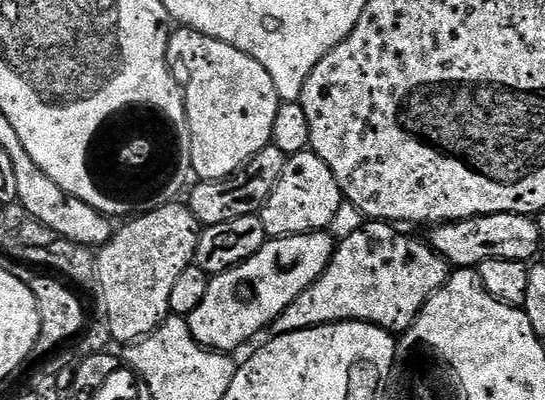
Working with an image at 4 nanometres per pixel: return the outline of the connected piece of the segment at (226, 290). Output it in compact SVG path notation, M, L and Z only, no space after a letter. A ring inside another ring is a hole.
M328 231L304 232L298 236L266 239L265 245L254 256L247 258L247 262L212 277L203 302L187 317L195 342L215 352L233 354L236 353L236 348L255 339L264 328L268 329L275 318L279 318L279 314L283 314L283 310L287 310L287 306L291 306L291 302L295 302L295 298L299 298L299 294L303 294L303 290L311 286L311 282L318 280L323 270L327 270L335 247L335 240L329 235Z

